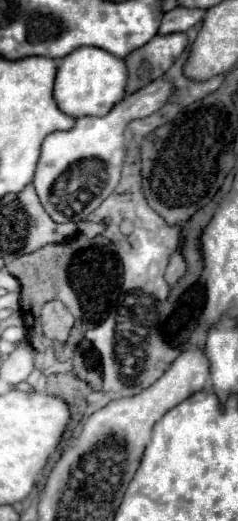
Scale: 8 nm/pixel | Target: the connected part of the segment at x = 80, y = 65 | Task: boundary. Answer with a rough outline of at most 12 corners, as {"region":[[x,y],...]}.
{"region":[[99,47],[59,59],[55,101],[71,117],[107,115],[127,65]]}

